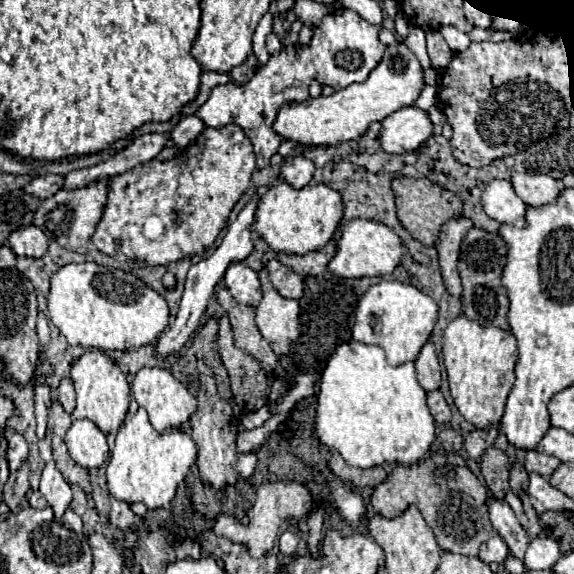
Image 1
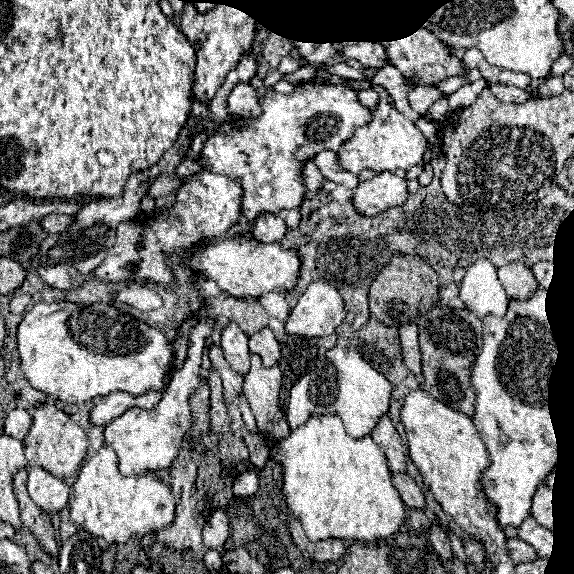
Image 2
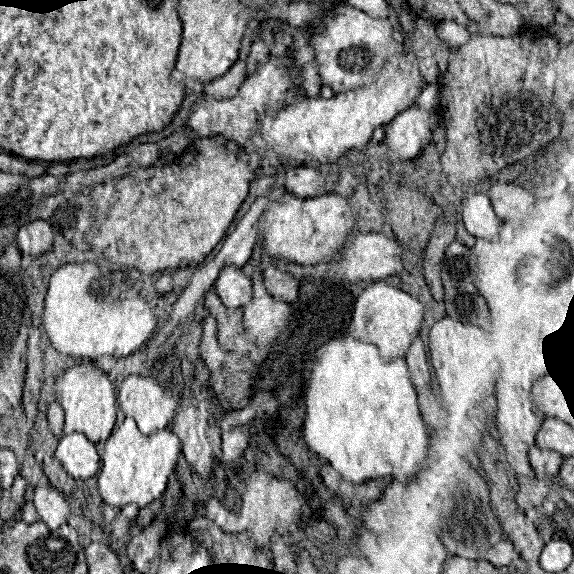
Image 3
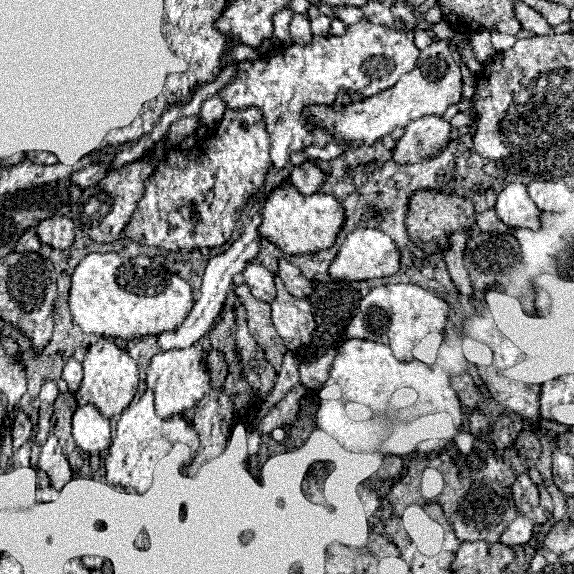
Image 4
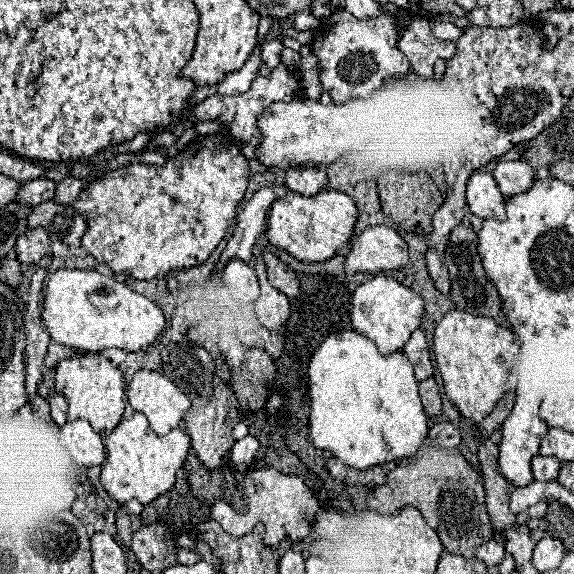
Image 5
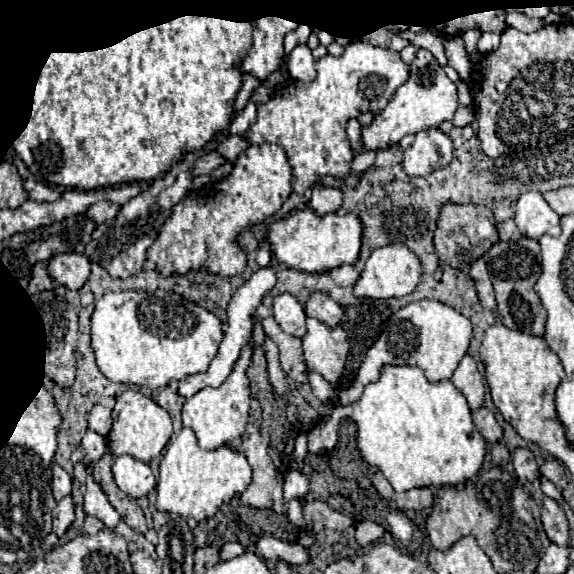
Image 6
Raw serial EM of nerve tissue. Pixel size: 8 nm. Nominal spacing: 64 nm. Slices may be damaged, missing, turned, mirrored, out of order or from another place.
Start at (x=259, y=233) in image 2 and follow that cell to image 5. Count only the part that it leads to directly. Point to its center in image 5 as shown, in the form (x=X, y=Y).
(x=306, y=182)

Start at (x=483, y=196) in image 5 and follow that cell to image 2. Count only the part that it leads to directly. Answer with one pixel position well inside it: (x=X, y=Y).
(x=481, y=291)

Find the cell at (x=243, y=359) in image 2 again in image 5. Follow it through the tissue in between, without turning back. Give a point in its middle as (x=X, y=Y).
(x=241, y=281)

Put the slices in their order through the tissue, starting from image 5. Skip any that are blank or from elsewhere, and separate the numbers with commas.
5, 3, 1, 4, 6, 2

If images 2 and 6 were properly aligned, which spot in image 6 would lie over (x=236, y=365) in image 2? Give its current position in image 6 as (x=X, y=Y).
(x=294, y=335)

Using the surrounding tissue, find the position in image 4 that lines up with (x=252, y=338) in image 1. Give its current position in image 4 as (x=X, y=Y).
(x=265, y=327)

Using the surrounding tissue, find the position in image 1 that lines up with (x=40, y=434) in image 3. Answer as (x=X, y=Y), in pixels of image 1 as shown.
(x=51, y=417)

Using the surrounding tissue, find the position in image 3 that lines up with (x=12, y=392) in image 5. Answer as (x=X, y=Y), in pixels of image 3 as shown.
(x=9, y=404)

